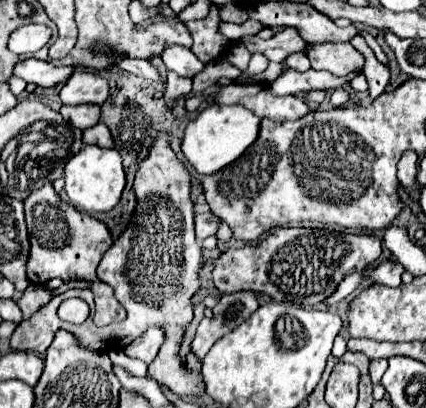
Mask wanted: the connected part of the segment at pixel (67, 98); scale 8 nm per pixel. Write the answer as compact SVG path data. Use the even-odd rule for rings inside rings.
M74 72L74 78L70 78L62 90L60 90L62 104L102 104L108 98L108 82L90 72ZM86 96L98 96L98 98L86 98Z

